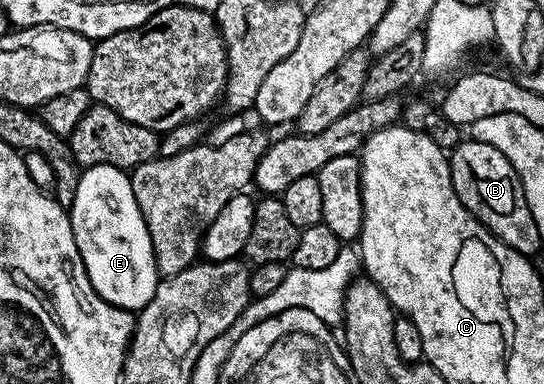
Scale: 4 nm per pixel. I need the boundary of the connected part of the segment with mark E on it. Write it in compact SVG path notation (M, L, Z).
M110 165L88 166L79 179L79 191L75 191L73 206L67 212L75 235L75 247L79 247L79 255L91 279L91 287L95 287L97 294L107 303L117 305L120 309L140 311L149 302L151 295L155 295L159 274L155 251L151 247L151 235L147 231L143 211L139 211L130 174Z

